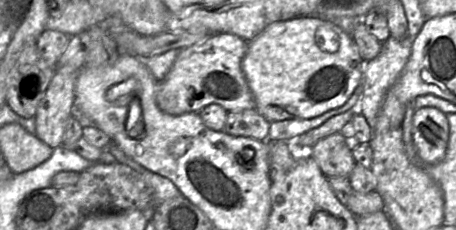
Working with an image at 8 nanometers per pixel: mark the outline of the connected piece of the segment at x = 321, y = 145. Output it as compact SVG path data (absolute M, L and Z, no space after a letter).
M342 132L333 133L319 140L312 149L312 157L326 178L342 176L349 178L355 160Z

